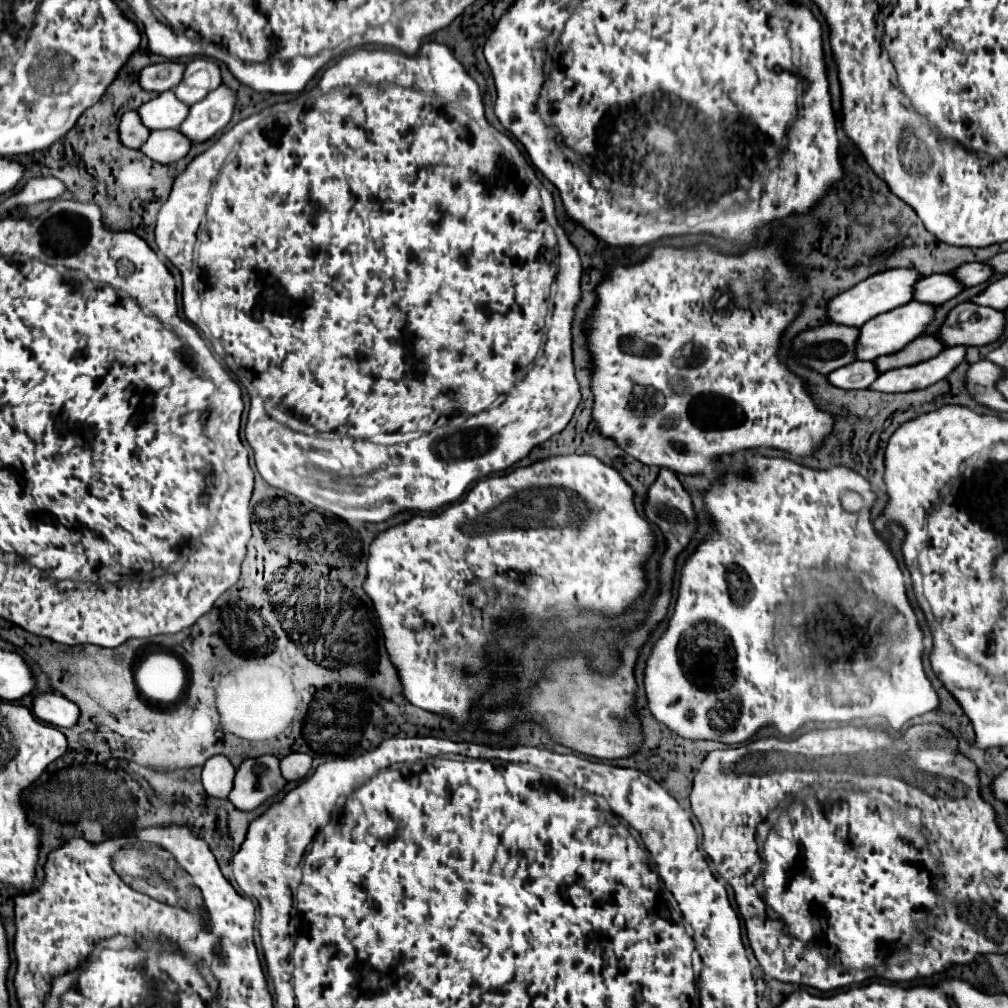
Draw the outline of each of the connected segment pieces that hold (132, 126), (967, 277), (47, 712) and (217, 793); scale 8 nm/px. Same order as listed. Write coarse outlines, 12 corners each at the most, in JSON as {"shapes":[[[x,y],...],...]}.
{"shapes":[[[136,110],[122,116],[120,140],[128,148],[142,148],[150,136]],[[964,264],[954,272],[962,284],[988,282],[996,270],[990,264]],[[40,694],[34,714],[58,728],[72,728],[80,708],[60,694]],[[212,756],[202,768],[208,796],[228,798],[234,766]]]}

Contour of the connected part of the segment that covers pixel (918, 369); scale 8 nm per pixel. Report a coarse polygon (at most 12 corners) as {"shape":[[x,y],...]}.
{"shape":[[950,346],[934,360],[880,374],[870,388],[910,392],[946,378],[966,346]]}

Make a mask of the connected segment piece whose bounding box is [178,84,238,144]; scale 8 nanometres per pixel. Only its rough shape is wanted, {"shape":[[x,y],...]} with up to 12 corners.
{"shape":[[222,84],[190,106],[178,130],[194,144],[226,128],[236,92]]}

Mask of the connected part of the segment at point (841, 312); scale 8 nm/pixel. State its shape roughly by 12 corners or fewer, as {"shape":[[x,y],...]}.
{"shape":[[892,268],[830,300],[830,322],[860,328],[912,302],[922,274]]}

